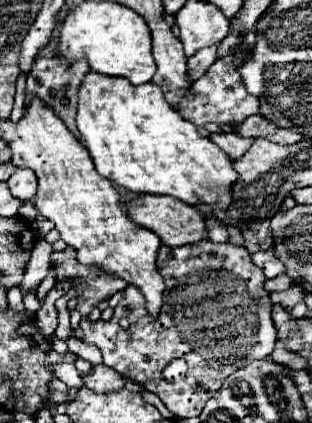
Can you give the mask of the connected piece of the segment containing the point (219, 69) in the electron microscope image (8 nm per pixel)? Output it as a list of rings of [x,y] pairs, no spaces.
[[[244,36],[242,40],[232,48],[232,52],[228,52],[226,56],[218,58],[210,70],[192,84],[190,92],[176,104],[176,110],[180,112],[180,116],[184,120],[190,120],[194,122],[196,126],[204,128],[208,122],[216,122],[216,124],[240,124],[244,122],[248,116],[252,114],[258,114],[260,110],[260,102],[256,96],[252,96],[246,88],[244,88],[244,82],[242,82],[242,76],[238,72],[238,66],[244,64],[246,58],[250,58],[252,50],[244,46]]]

